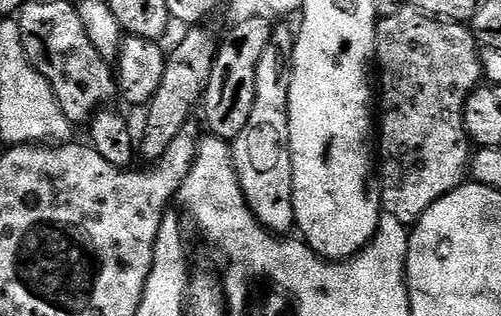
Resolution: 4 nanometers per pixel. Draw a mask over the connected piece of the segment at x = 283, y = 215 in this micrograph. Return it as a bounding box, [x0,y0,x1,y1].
[231,23,296,234]

